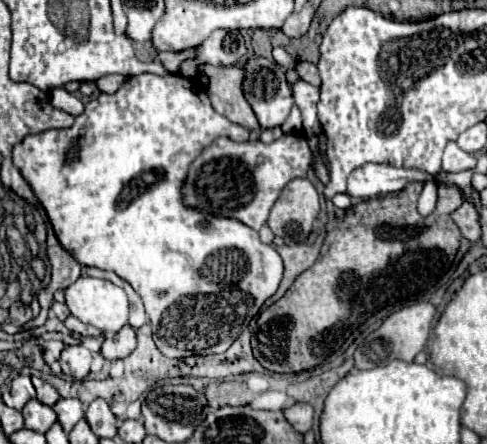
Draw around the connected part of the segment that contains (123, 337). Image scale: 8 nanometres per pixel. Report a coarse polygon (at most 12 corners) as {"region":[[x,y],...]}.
{"region":[[130,325],[102,343],[106,359],[124,359],[136,349]]}

